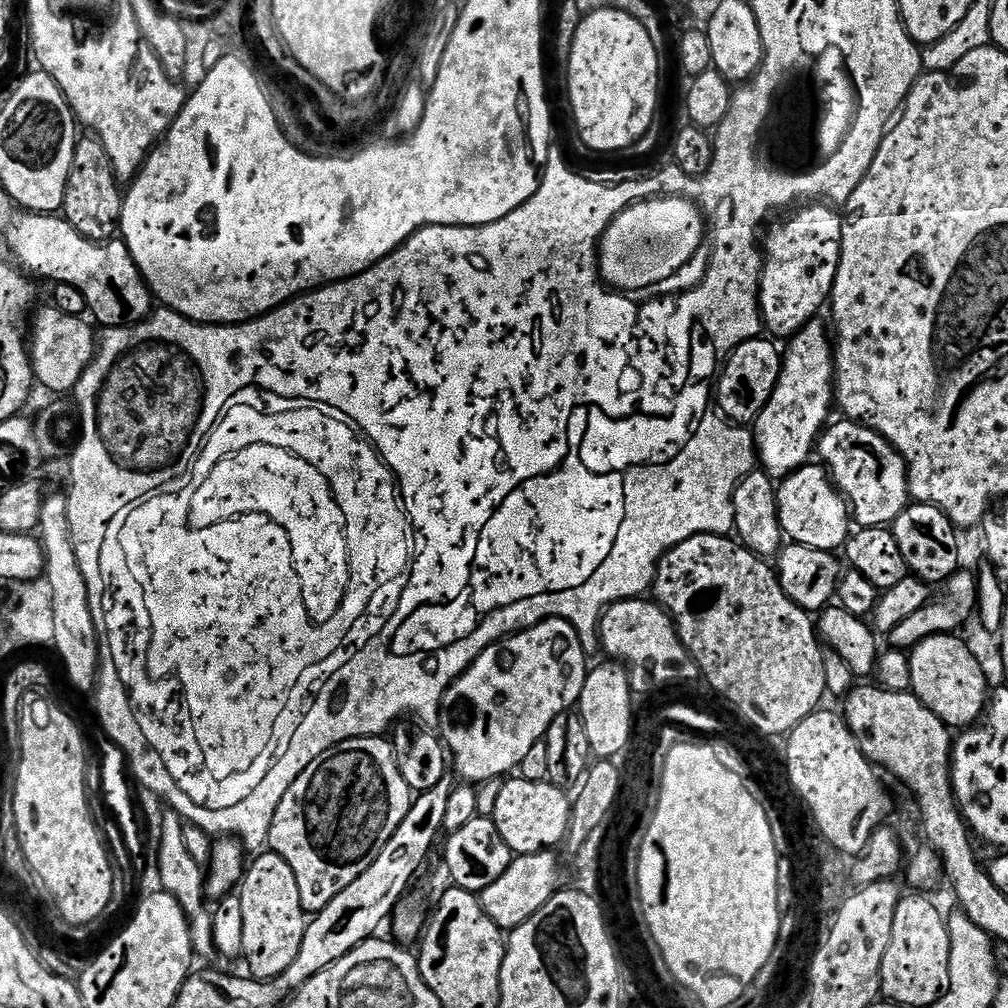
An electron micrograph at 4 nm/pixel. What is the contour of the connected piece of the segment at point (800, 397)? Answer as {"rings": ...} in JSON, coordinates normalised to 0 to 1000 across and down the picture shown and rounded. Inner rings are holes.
{"rings":[[[807,319],[799,323],[791,333],[781,338],[782,346],[776,349],[776,360],[774,363],[774,374],[770,380],[768,391],[764,399],[752,411],[748,419],[748,436],[750,438],[750,451],[752,460],[757,467],[770,478],[783,472],[785,468],[791,468],[799,460],[807,455],[808,445],[812,440],[812,434],[816,430],[822,420],[825,405],[827,409],[827,378],[829,375],[829,355],[827,352],[827,341],[823,336],[823,329]]]}

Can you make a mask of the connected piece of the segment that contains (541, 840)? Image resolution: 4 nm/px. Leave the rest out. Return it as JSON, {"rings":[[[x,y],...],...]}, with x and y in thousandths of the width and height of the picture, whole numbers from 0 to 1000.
{"rings":[[[516,772],[501,773],[496,780],[486,812],[494,819],[494,827],[498,827],[502,839],[506,839],[509,846],[521,849],[527,845],[548,843],[553,840],[551,837],[555,833],[557,836],[563,830],[568,795],[561,783],[553,782],[545,776],[532,777]]]}

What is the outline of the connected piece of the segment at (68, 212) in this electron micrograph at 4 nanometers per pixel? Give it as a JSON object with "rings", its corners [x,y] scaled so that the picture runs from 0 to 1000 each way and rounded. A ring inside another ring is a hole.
{"rings":[[[94,134],[76,138],[73,149],[73,165],[69,169],[69,177],[65,185],[65,196],[62,207],[63,217],[77,228],[86,238],[107,240],[116,233],[119,225],[119,209],[123,203],[120,184],[111,168],[109,153],[101,145]]]}

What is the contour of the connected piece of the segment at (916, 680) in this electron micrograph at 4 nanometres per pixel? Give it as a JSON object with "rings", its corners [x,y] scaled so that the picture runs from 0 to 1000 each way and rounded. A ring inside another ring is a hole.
{"rings":[[[948,629],[924,631],[904,644],[902,655],[904,687],[944,724],[959,724],[975,711],[982,693],[976,663]]]}

